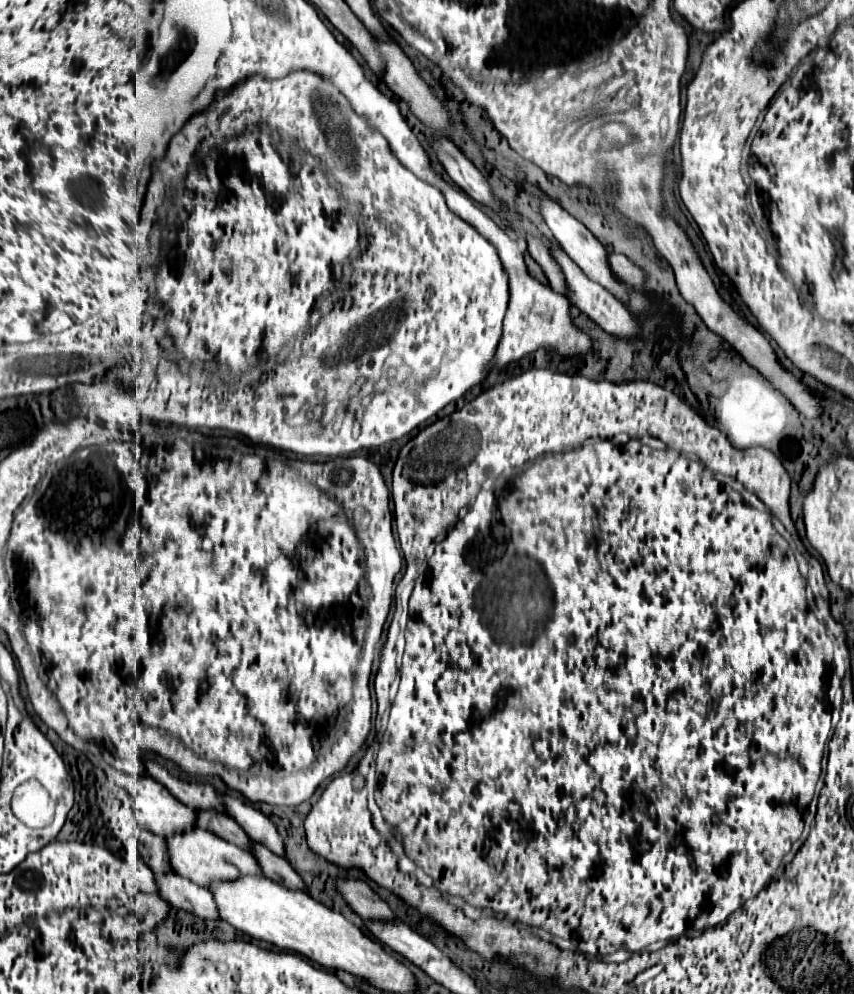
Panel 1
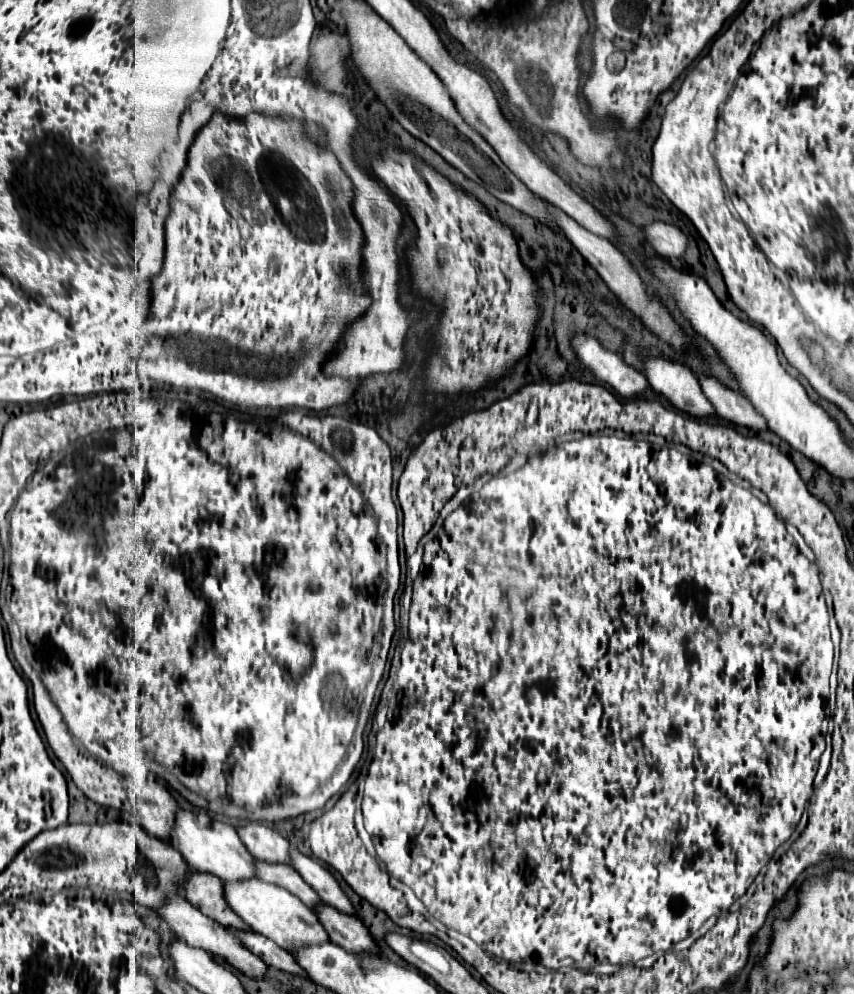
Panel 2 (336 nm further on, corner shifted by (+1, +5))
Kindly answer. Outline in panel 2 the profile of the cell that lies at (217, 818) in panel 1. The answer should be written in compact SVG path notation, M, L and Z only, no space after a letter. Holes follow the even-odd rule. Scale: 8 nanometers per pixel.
M256 862L256 876L264 882L276 884L280 888L286 888L294 896L298 896L308 908L314 910L314 906L320 904L320 896L298 876L298 872L292 866L284 864L266 864L266 862Z

